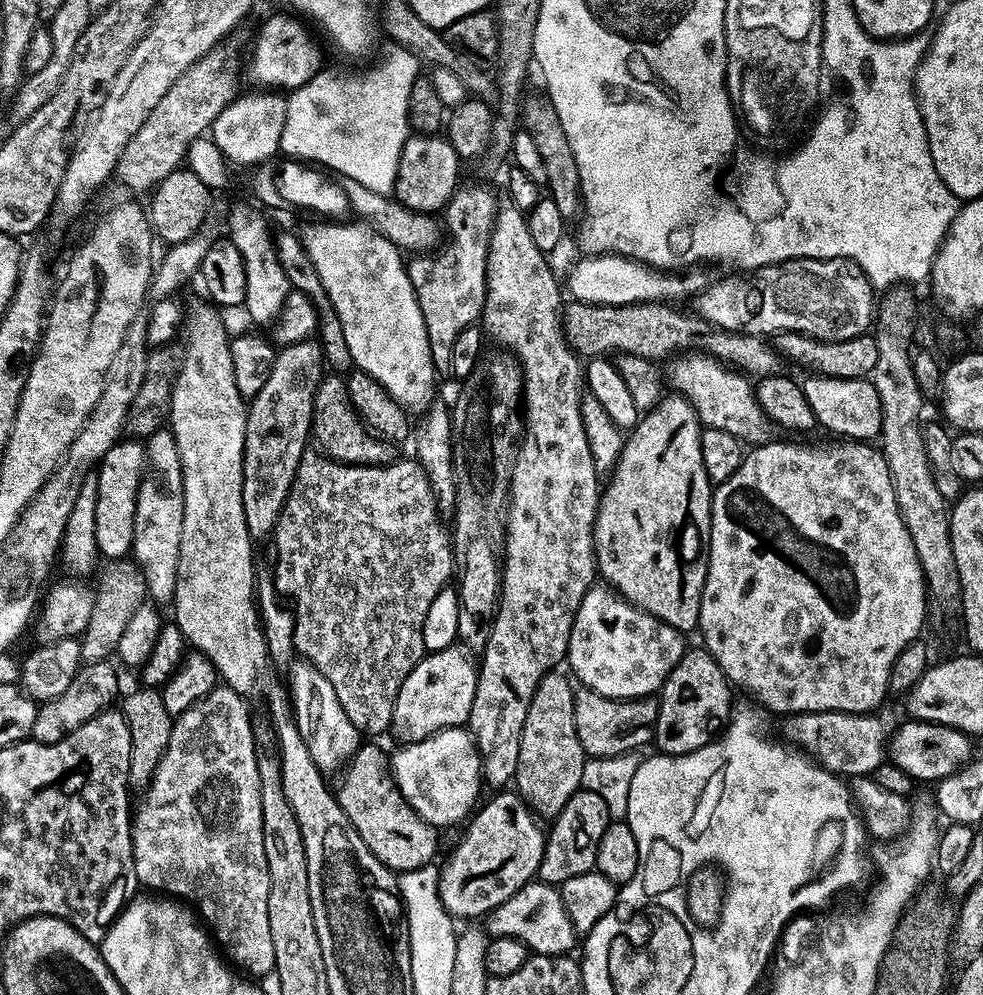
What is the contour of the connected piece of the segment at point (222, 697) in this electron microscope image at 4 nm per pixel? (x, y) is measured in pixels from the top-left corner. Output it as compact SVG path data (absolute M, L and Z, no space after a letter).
M217 686L194 706L190 706L190 710L186 710L180 716L175 717L170 742L167 750L164 751L164 757L160 759L160 765L157 766L155 774L152 775L151 780L143 789L143 792L145 791L144 797L141 798L136 812L134 808L132 853L134 854L134 870L137 881L143 887L144 884L148 887L145 889L156 894L167 894L169 897L179 898L181 901L194 906L199 919L210 929L215 943L223 949L227 959L229 961L237 960L245 968L243 971L249 977L263 978L275 969L276 958L274 956L274 938L270 938L270 910L268 909L270 874L269 866L266 864L265 839L262 836L262 790L260 789L258 762L256 761L258 745L254 735L254 727L252 728L252 720L248 717L248 708L244 704L247 704L245 699L240 697L233 688Z

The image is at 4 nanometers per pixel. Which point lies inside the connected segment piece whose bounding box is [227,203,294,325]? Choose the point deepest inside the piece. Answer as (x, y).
(267, 287)

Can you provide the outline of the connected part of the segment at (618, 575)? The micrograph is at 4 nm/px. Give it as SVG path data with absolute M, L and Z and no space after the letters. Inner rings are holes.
M665 395L656 407L645 411L635 428L627 433L624 452L620 455L620 461L616 463L616 469L612 472L600 497L600 506L596 509L596 525L592 531L592 537L596 547L596 567L603 583L619 592L634 607L641 608L643 612L649 612L652 616L657 616L658 619L666 622L671 628L678 629L680 633L688 634L688 631L691 628L693 631L700 622L700 599L702 598L702 590L708 573L708 543L710 542L710 530L712 529L712 494L714 485L708 479L706 466L702 466L702 442L700 441L702 425L700 415L697 414L696 407L685 396L671 395Z

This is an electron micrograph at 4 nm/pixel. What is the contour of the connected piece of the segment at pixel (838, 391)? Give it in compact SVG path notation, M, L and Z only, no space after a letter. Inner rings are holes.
M812 374L807 377L808 381L803 381L802 387L804 389L804 393L806 394L806 400L810 402L810 408L814 410L814 414L816 415L816 423L822 429L825 428L828 432L833 432L833 437L836 438L847 438L852 442L872 442L877 439L880 435L880 425L884 422L884 414L880 410L880 399L878 398L878 390L874 390L874 386L872 385L871 379L865 378L863 380L851 380L850 378L830 378L829 376L822 376L819 374Z

